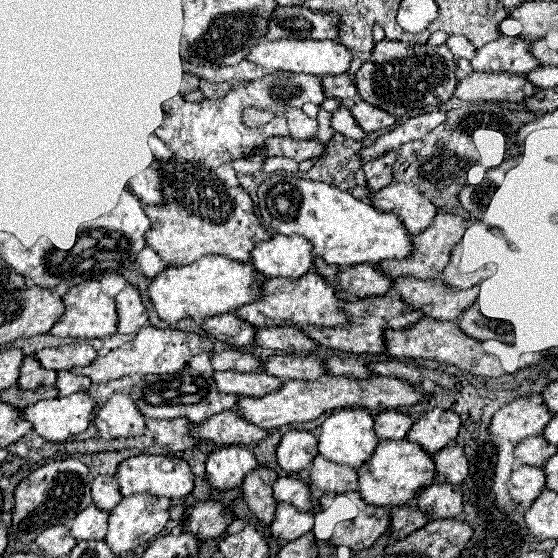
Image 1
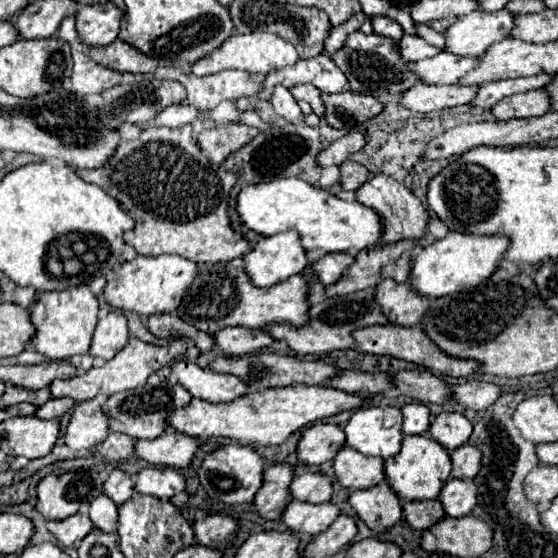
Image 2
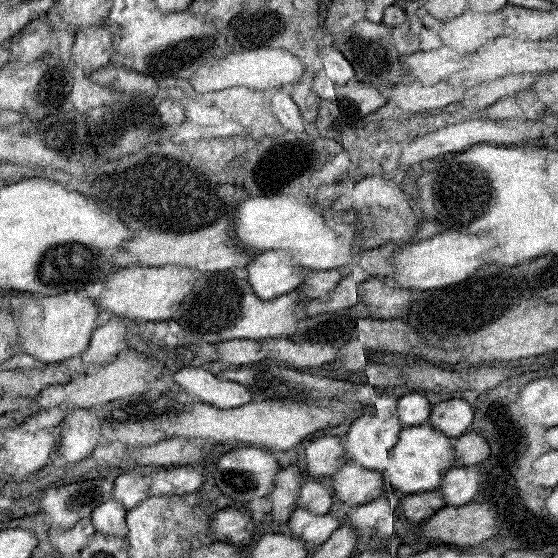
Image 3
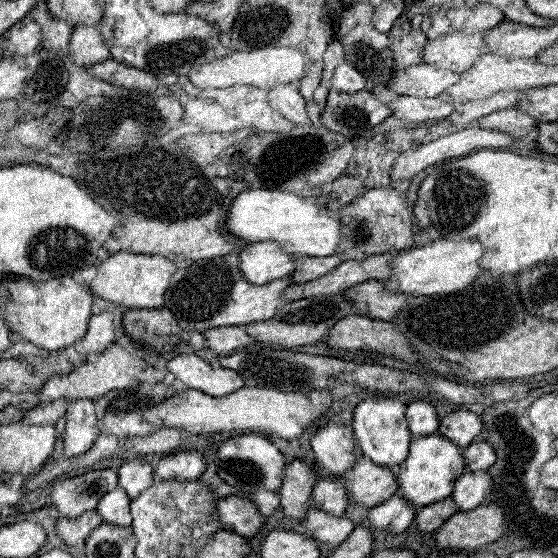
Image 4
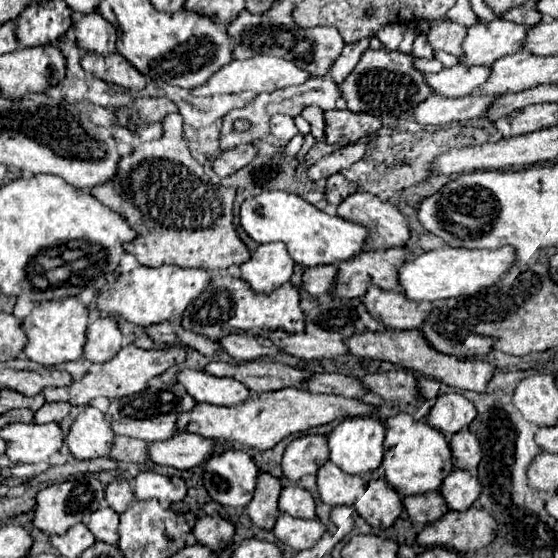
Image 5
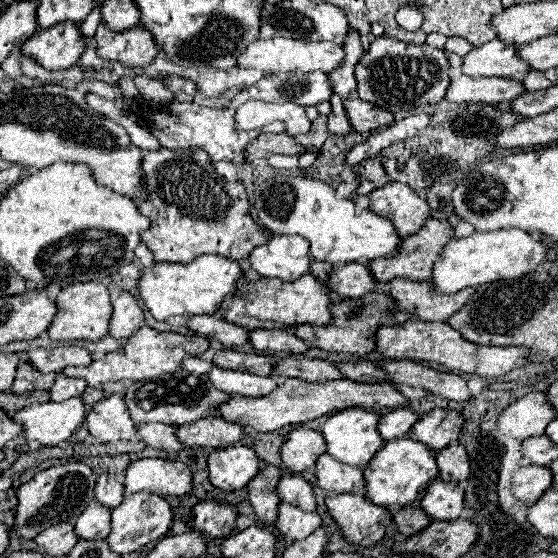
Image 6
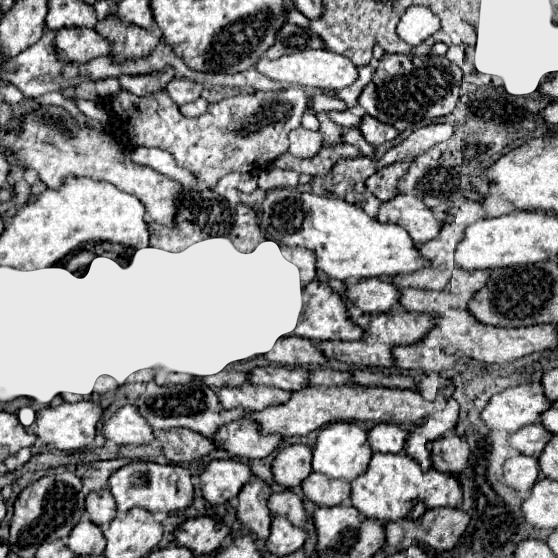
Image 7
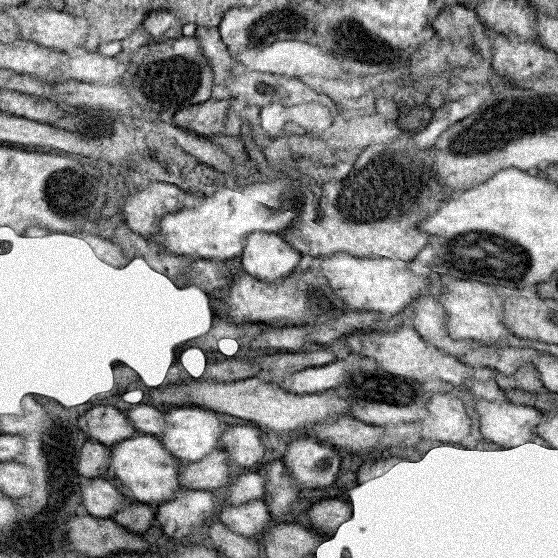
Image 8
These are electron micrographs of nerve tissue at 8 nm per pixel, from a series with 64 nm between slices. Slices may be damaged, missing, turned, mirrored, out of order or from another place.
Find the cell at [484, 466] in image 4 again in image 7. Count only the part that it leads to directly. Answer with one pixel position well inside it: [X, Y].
[450, 454]

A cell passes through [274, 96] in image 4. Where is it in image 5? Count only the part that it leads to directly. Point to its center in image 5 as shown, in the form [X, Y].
[283, 127]

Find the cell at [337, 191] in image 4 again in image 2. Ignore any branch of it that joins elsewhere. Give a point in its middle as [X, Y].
[354, 175]

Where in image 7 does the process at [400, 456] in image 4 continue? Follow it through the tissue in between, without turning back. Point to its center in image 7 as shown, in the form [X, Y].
[342, 452]

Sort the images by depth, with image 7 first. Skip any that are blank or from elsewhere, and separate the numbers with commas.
7, 1, 6, 8, 5, 2, 3, 4

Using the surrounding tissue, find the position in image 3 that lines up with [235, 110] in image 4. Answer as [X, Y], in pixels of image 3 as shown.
[232, 113]

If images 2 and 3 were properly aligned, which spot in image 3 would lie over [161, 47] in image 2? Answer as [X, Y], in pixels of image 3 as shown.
[161, 65]

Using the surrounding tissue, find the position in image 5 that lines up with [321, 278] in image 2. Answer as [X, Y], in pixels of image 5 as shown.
[304, 288]

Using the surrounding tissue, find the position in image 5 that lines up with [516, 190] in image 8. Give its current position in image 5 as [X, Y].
[42, 194]

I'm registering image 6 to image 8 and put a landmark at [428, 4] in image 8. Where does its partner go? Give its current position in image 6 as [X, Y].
[137, 1]

